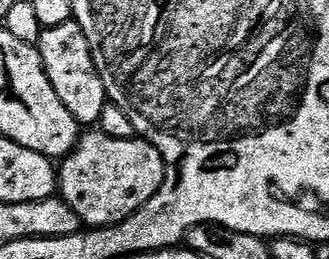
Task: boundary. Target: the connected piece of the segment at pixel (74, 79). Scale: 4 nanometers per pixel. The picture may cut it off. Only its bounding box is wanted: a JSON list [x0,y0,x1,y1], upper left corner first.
[38,18,109,126]

